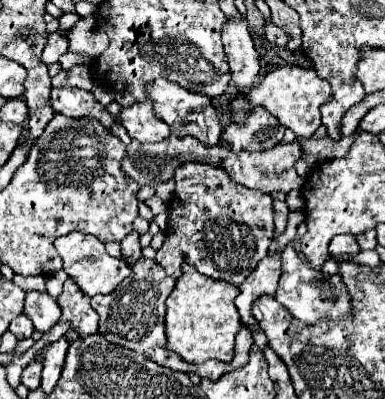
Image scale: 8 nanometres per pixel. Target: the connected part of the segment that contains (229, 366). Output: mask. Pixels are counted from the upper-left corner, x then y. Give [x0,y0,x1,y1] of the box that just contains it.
[91,259,255,379]

